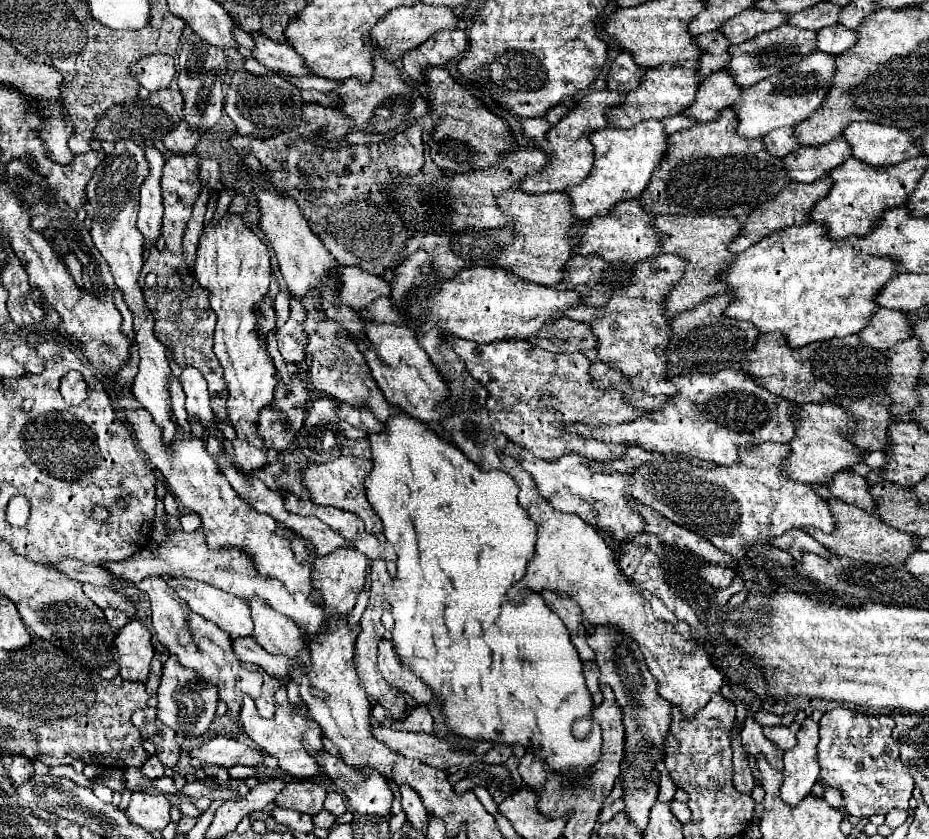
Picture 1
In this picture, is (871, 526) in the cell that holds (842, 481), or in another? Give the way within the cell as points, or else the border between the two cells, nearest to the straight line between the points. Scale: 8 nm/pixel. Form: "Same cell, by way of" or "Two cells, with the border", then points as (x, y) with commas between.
Two cells, with the border (834, 496), (846, 504), (855, 505), (855, 507), (873, 514)

